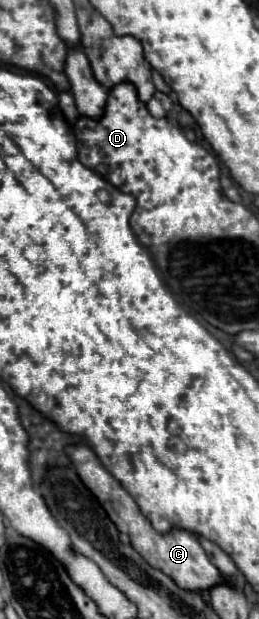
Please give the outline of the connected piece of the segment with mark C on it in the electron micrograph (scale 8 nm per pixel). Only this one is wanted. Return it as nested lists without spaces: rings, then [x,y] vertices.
[[[85,445],[67,447],[67,455],[71,457],[71,461],[73,461],[73,465],[75,465],[81,481],[93,491],[93,495],[99,499],[99,503],[107,511],[109,519],[117,525],[117,529],[121,533],[127,533],[131,537],[133,549],[151,567],[157,567],[159,571],[165,571],[165,575],[169,575],[179,587],[185,587],[187,591],[205,591],[205,589],[215,587],[217,583],[225,583],[225,577],[209,561],[209,557],[205,555],[205,551],[199,545],[197,537],[193,533],[181,531],[181,529],[173,529],[173,531],[169,531],[165,535],[157,533],[151,527],[151,523],[143,517],[143,513],[139,511],[139,507],[133,501],[133,497],[121,487],[121,483],[117,483],[117,479],[113,479],[113,475],[109,475],[109,471],[105,471],[105,467],[101,465],[101,461],[97,459],[97,455],[89,447],[85,447]]]

